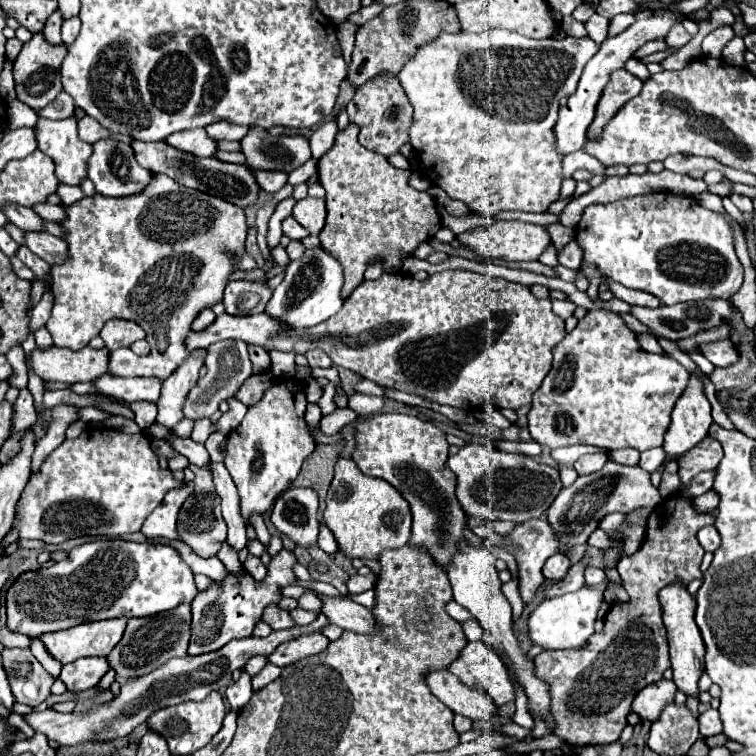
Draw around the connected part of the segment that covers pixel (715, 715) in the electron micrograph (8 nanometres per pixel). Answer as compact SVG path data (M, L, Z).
M707 710L705 714L699 716L699 732L703 738L707 736L715 736L715 734L721 734L723 732L723 726L721 726L721 720L719 720L719 712L717 710Z

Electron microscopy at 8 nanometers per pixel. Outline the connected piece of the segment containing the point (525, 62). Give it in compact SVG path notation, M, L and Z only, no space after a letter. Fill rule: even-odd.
M499 30L499 32L481 32L481 34L469 34L469 32L461 32L461 34L447 34L443 32L435 42L423 46L417 50L417 54L403 66L401 74L397 76L401 86L405 88L405 94L413 106L413 124L409 126L409 142L415 148L417 156L419 156L419 168L421 172L439 188L443 188L447 192L449 198L465 202L469 206L471 212L487 216L487 218L495 218L497 212L503 210L523 210L523 212L547 212L549 206L559 200L559 190L561 190L561 182L563 182L563 172L561 172L561 162L563 156L557 152L555 148L555 124L557 124L557 110L559 110L559 100L563 96L571 96L573 90L577 88L577 82L581 78L581 72L585 68L585 64L593 58L593 54L597 54L599 46L591 40L591 38L571 38L567 36L565 40L535 40L535 38L527 38L521 36L517 32L507 32L507 30ZM491 164L501 164L501 168L493 168Z

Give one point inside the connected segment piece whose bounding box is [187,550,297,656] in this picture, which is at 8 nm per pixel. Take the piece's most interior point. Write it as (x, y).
(226, 611)

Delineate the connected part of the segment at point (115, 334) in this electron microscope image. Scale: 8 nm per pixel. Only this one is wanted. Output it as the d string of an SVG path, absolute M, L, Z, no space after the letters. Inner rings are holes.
M109 320L101 330L101 338L109 350L117 350L145 338L145 330L131 320Z

